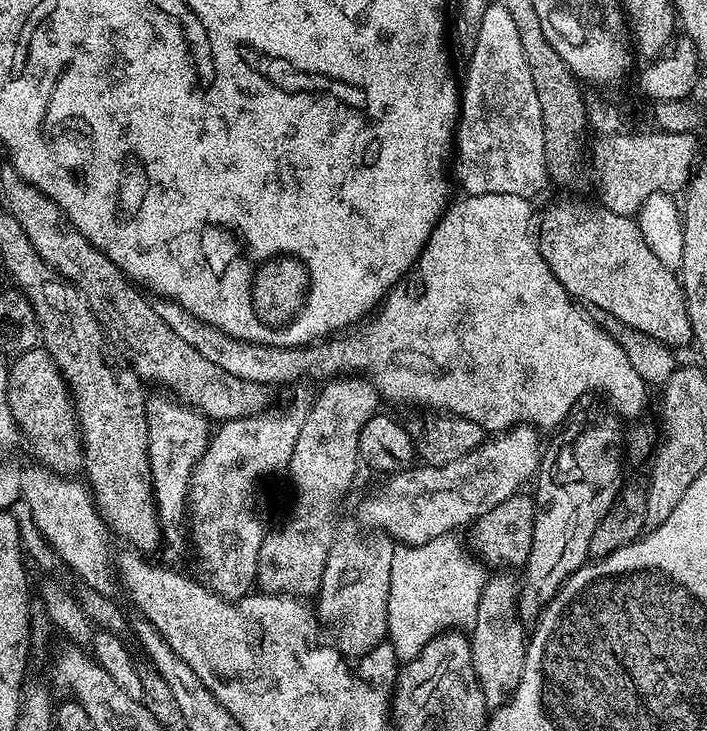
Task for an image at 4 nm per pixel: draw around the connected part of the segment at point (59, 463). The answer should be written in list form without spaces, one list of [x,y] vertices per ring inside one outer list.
[[[37,346],[35,348],[31,348],[30,350],[26,350],[11,361],[8,369],[8,405],[12,411],[12,417],[16,420],[16,425],[23,437],[23,443],[27,445],[28,448],[29,446],[32,447],[32,452],[36,455],[36,457],[34,457],[35,463],[43,464],[44,467],[49,468],[51,472],[56,472],[59,476],[67,476],[69,478],[75,477],[77,473],[83,469],[84,443],[80,440],[80,424],[76,420],[76,409],[72,402],[72,394],[68,391],[68,384],[64,380],[64,375],[56,369],[56,364],[52,361],[52,355],[50,355],[44,347]]]

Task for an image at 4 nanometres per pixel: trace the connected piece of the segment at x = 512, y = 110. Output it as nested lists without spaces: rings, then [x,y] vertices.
[[[493,2],[486,14],[483,15],[482,26],[479,27],[478,42],[471,56],[467,57],[468,69],[462,76],[462,91],[460,93],[460,115],[456,126],[454,137],[454,176],[460,179],[460,184],[465,189],[467,195],[477,196],[478,194],[518,194],[518,198],[532,200],[550,184],[548,167],[546,166],[546,134],[544,133],[544,123],[542,122],[542,105],[538,102],[538,90],[534,86],[534,74],[530,74],[530,62],[526,54],[522,51],[522,38],[518,34],[518,29],[514,26],[514,18],[503,6],[503,3]]]

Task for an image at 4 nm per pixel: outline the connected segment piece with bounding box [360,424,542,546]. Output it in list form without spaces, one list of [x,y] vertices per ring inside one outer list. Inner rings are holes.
[[[516,424],[514,427],[502,432],[497,432],[491,438],[485,439],[480,447],[468,452],[462,458],[454,462],[446,462],[442,466],[419,466],[409,467],[395,473],[384,484],[384,488],[377,490],[373,496],[368,496],[360,504],[360,516],[365,520],[365,525],[378,526],[379,531],[388,533],[393,541],[401,545],[421,544],[434,538],[453,533],[463,526],[471,525],[476,517],[494,510],[506,498],[517,495],[524,483],[531,481],[537,475],[542,463],[540,457],[541,433],[531,424]]]

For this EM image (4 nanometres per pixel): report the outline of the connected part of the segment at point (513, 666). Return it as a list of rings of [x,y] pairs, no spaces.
[[[500,570],[497,576],[489,575],[484,582],[484,589],[478,598],[478,614],[470,626],[470,639],[472,641],[472,661],[476,681],[484,695],[485,705],[499,706],[505,704],[512,697],[512,692],[518,686],[522,676],[522,666],[526,662],[526,624],[520,618],[520,605],[518,603],[518,580],[507,576],[507,571]]]

